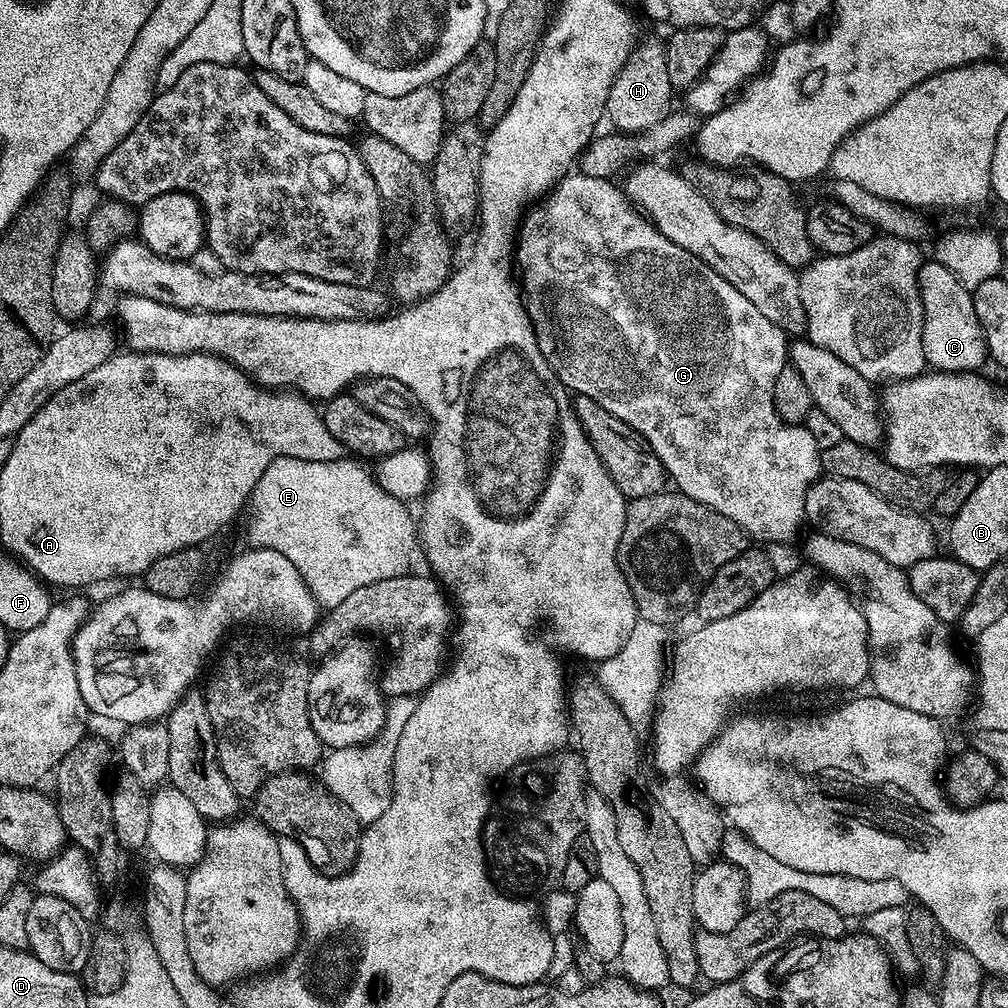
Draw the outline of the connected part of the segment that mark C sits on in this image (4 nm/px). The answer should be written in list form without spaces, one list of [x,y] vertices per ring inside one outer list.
[[[928,258],[920,265],[920,297],[924,311],[922,326],[922,350],[924,363],[929,369],[938,372],[975,373],[989,359],[988,347],[974,314],[974,302],[969,288],[962,286],[942,262]]]

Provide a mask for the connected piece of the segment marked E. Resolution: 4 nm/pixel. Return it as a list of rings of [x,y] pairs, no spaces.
[[[285,456],[274,458],[274,462],[266,466],[266,474],[258,478],[250,497],[253,512],[247,543],[254,548],[276,550],[290,558],[294,570],[298,570],[320,606],[342,602],[346,594],[354,594],[358,586],[370,586],[370,582],[382,582],[382,578],[409,575],[412,548],[414,552],[418,544],[418,530],[413,513],[412,516],[408,513],[409,505],[394,498],[394,494],[386,494],[375,475],[359,463],[363,464],[356,458],[332,462],[310,462]]]

